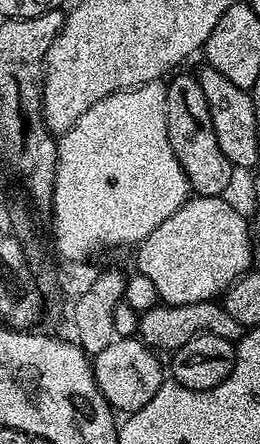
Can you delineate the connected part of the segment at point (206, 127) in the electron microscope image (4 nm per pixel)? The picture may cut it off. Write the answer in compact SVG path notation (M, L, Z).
M195 74L175 75L171 76L172 83L167 84L166 121L170 145L174 149L176 160L182 165L184 176L188 178L189 188L196 195L223 196L224 190L232 183L234 168L218 145L214 121L206 105L206 96L202 94L202 85Z

